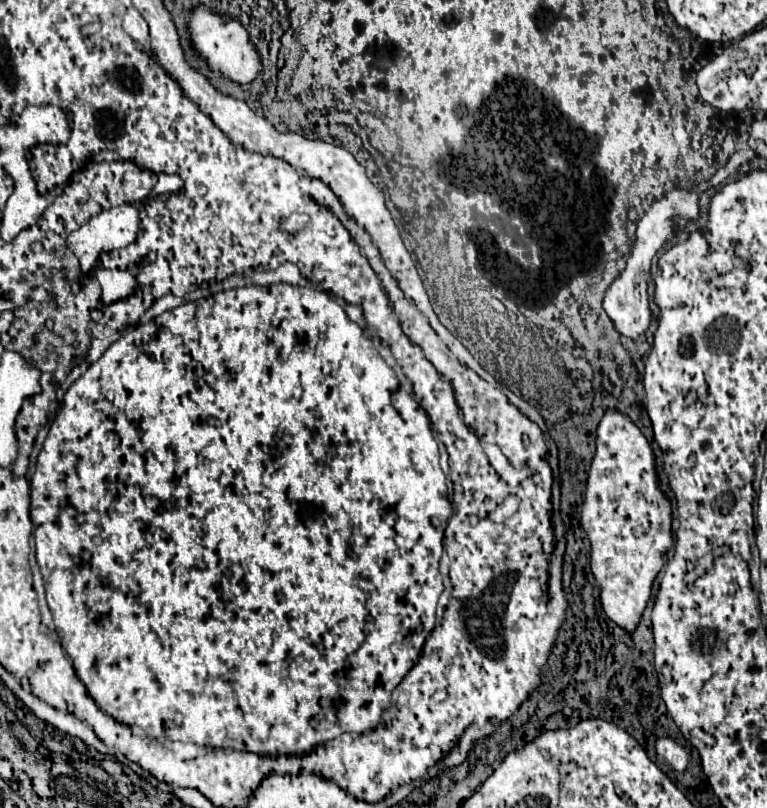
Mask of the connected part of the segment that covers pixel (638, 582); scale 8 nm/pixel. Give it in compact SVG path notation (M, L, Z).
M607 408L597 426L597 452L587 478L581 522L591 540L591 570L601 588L603 610L617 626L621 626L627 634L633 634L643 618L645 606L651 596L651 586L665 564L665 554L673 546L673 514L671 502L659 488L655 452L651 442L643 436L639 426L629 416L621 414L615 408Z

